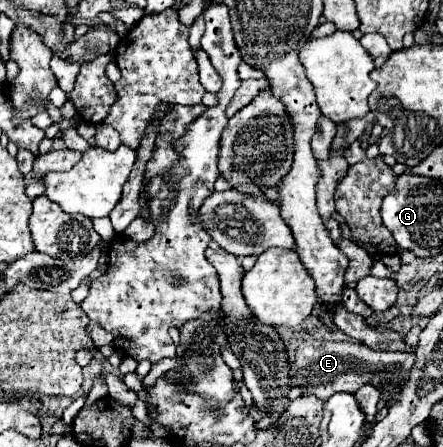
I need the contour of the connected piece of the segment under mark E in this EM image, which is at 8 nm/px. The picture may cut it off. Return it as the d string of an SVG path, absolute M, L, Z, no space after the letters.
M307 341L299 345L295 351L295 387L301 387L303 393L315 395L321 401L327 401L337 391L355 393L361 385L371 383L381 393L399 393L405 381L409 379L409 371L415 363L415 351L371 351L371 347L363 347L359 343L331 343L331 341Z

